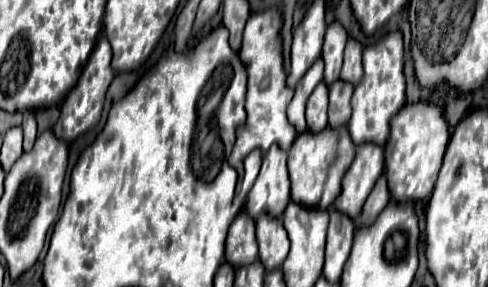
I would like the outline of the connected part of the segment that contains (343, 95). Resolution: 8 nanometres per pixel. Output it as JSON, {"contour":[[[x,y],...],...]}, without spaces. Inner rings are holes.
{"contour":[[[337,80],[329,84],[329,124],[331,126],[343,126],[351,118],[351,100],[353,84],[345,80]]]}

